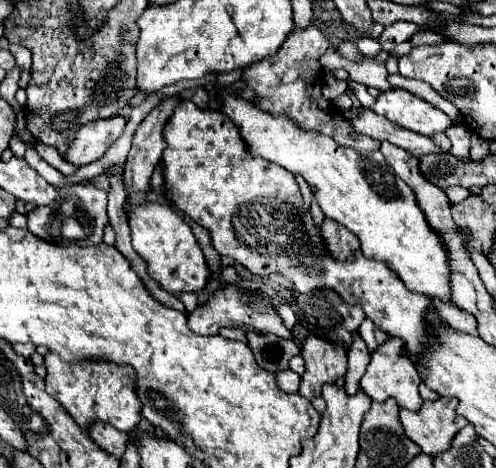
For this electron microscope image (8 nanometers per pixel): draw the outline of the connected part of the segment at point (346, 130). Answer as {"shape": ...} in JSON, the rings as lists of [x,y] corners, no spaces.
{"shape":[[[309,24],[303,30],[295,28],[271,58],[249,66],[243,72],[241,80],[255,92],[257,98],[253,102],[259,110],[271,112],[271,114],[287,114],[301,128],[331,136],[337,144],[343,144],[357,152],[375,152],[379,150],[379,142],[371,140],[369,136],[357,134],[351,128],[349,120],[343,118],[341,112],[333,110],[333,104],[323,96],[323,70],[321,70],[319,58],[327,48],[329,48],[329,42],[315,24]]]}

